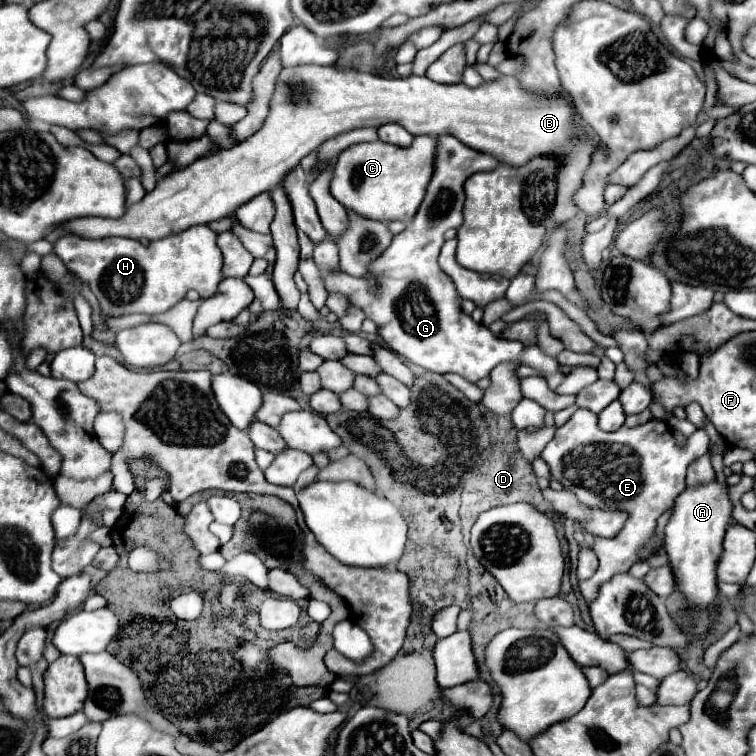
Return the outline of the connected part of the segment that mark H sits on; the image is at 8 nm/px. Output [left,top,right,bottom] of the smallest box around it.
[55,225,223,315]

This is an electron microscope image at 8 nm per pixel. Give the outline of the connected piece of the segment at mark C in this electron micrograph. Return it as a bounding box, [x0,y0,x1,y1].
[331,135,437,221]

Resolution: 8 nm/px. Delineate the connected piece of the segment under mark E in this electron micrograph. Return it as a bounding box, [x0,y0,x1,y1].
[541,409,709,603]

